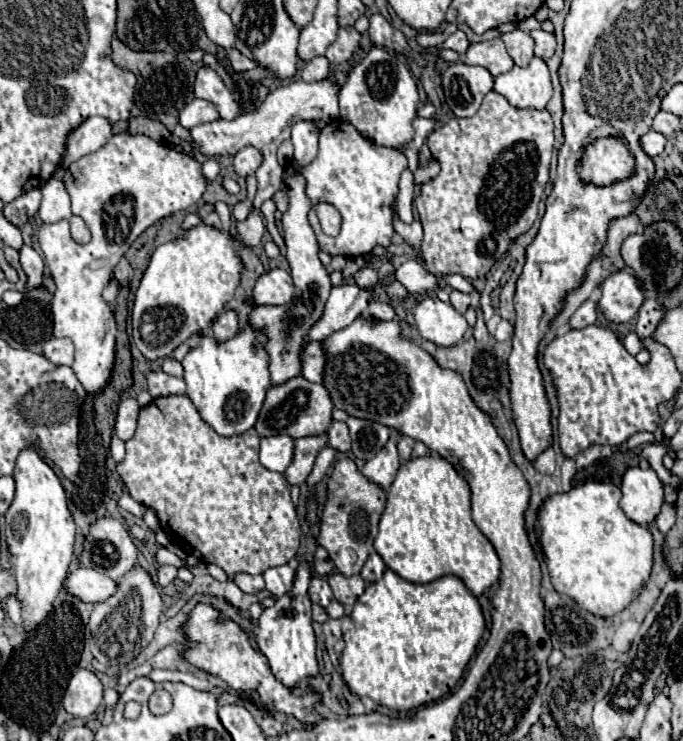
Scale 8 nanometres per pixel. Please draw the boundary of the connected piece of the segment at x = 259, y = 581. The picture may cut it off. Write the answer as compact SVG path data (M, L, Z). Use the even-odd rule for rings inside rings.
M235 573L233 575L235 585L243 591L243 593L259 593L265 589L265 581L263 581L263 573L259 575L247 575L247 573Z

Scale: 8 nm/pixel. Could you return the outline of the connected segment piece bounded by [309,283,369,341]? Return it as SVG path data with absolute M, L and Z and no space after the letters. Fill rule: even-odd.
M341 283L339 287L333 287L323 317L311 327L309 341L327 339L329 335L345 329L363 313L367 305L369 305L369 291L357 289L357 285L351 283Z

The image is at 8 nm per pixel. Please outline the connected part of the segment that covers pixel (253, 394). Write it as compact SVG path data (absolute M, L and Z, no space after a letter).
M245 325L241 333L225 343L201 335L199 343L183 359L187 397L193 401L203 421L221 437L241 435L255 427L265 393L271 387L263 341L267 341L263 333L255 333L255 329Z

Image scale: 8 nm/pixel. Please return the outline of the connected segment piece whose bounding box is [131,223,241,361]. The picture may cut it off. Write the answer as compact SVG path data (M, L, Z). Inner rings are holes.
M199 223L197 227L193 227L193 229L189 229L189 231L185 231L181 237L177 237L175 241L169 241L169 243L163 243L163 245L159 245L155 251L153 251L153 255L151 255L151 261L149 261L149 265L147 265L147 269L145 269L145 273L143 273L143 277L141 277L141 283L139 283L139 289L137 289L137 293L135 293L135 303L133 303L133 311L131 311L131 317L133 317L133 341L135 341L135 345L137 345L137 349L143 353L143 357L145 359L149 359L149 361L157 361L157 359L165 359L165 357L169 357L181 343L183 343L183 333L185 333L185 341L193 335L193 333L201 333L223 309L225 309L225 305L233 299L233 293L235 293L235 289L237 289L237 285L239 285L239 279L241 279L241 259L239 259L239 255L235 253L235 249L239 249L239 243L237 243L237 239L235 237L231 237L231 235L225 235L221 229L213 229L213 227L207 227L207 225L203 225L203 223ZM155 307L165 307L165 309L177 309L185 319L181 321L181 343L167 343L165 345L165 351L153 351L153 347L149 345L149 343L145 343L143 339L141 339L141 335L139 335L139 325L141 325L141 317L143 317L143 313L145 311L151 311L151 309L155 309Z

